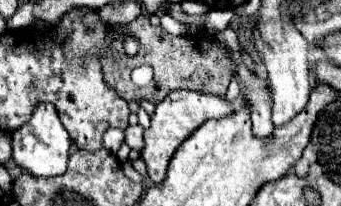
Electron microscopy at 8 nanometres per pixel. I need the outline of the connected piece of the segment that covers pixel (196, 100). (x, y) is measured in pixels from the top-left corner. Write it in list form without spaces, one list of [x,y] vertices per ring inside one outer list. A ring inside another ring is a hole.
[[[172,91],[170,95],[166,95],[166,99],[156,105],[156,113],[152,115],[150,129],[144,131],[146,147],[142,151],[142,159],[148,167],[148,177],[154,183],[162,183],[166,177],[168,163],[172,155],[176,153],[176,149],[180,147],[180,143],[188,139],[190,133],[194,133],[204,121],[222,119],[232,111],[234,111],[232,103],[226,101],[224,97],[212,97],[206,93],[196,93],[196,91]]]

